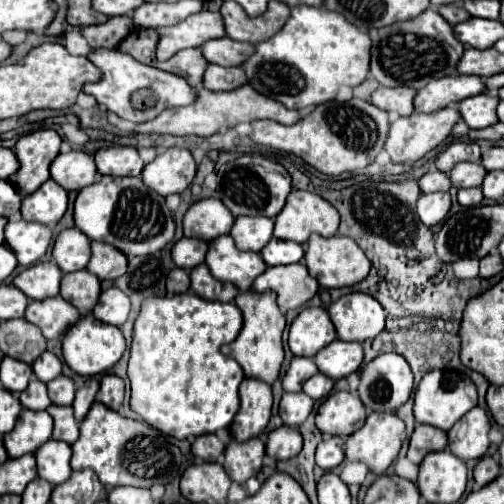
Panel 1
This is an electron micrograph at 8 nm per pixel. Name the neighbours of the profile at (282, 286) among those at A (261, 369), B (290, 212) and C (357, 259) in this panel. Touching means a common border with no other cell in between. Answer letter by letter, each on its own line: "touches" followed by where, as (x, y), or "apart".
A: touches (276, 297)
B: apart
C: touches (311, 274)

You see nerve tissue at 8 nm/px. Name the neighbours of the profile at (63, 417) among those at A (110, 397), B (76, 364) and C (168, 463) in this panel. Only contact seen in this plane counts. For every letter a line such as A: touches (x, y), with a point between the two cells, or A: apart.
A: apart
B: apart
C: touches (78, 434)

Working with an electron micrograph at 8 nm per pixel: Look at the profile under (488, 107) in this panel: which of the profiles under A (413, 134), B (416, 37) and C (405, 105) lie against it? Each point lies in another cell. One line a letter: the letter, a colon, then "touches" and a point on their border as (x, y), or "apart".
A: touches (458, 110)
B: apart
C: apart

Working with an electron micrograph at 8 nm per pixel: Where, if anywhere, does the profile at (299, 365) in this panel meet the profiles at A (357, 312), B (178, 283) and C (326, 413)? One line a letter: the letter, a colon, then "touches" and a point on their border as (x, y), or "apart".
A: apart
B: apart
C: apart

